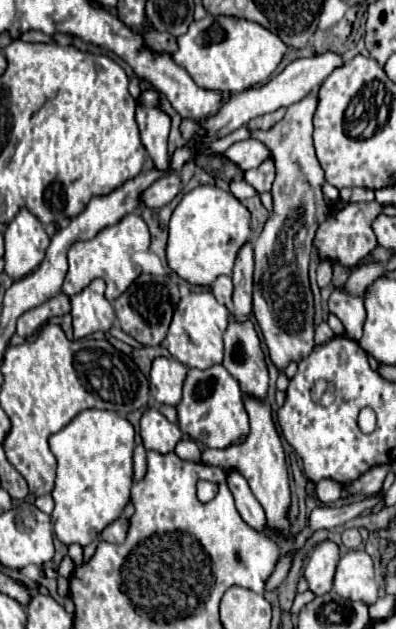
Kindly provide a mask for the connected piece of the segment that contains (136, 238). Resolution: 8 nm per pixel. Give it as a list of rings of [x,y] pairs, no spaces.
[[[133,212],[127,214],[119,224],[103,228],[95,238],[75,242],[69,250],[69,272],[65,276],[61,292],[69,298],[79,294],[91,280],[103,278],[107,282],[107,300],[115,300],[121,296],[129,284],[141,274],[141,268],[133,262],[135,252],[145,252],[149,248],[149,228],[143,218]]]

